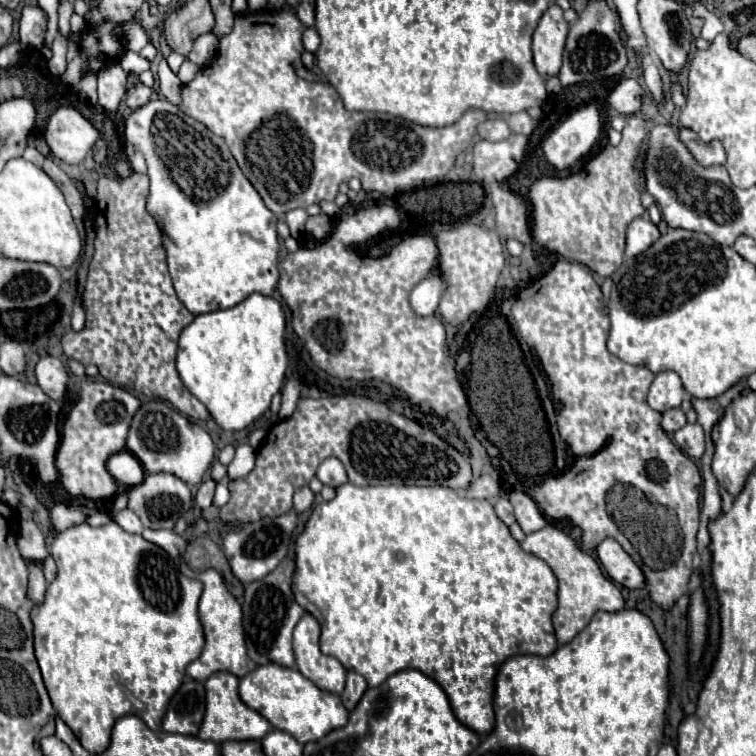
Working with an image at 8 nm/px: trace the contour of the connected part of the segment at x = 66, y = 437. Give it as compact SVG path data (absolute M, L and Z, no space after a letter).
M93 378L81 382L79 398L63 424L61 444L55 458L59 488L67 490L71 496L83 496L89 500L111 498L117 492L117 484L107 470L107 460L125 448L127 430L137 408L139 400L119 386Z

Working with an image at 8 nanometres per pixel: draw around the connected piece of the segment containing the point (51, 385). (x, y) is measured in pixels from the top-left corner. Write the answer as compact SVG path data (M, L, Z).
M43 356L35 366L35 378L41 390L53 398L61 400L67 388L67 368L65 364L55 356Z

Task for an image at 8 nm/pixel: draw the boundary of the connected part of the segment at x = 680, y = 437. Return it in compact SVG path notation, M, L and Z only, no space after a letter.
M685 424L681 430L675 432L677 446L691 458L701 458L705 450L703 428L699 424Z

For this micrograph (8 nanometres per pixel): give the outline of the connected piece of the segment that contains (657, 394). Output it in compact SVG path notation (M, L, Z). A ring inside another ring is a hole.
M659 372L651 384L647 402L657 412L667 412L671 408L679 408L683 400L683 386L677 374L673 372Z

